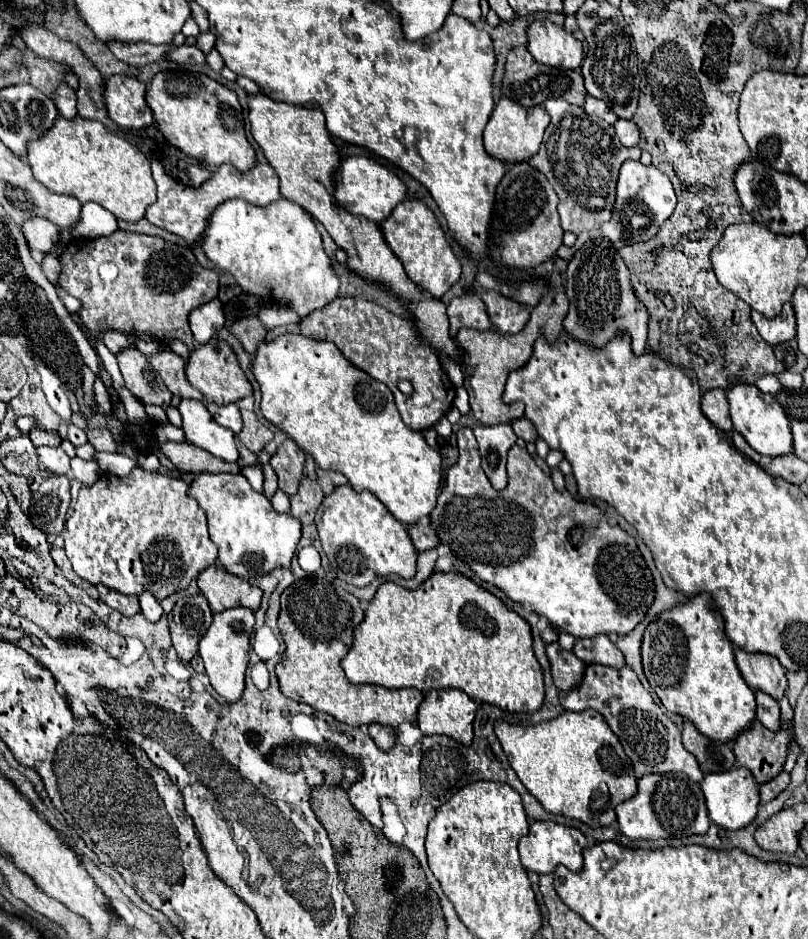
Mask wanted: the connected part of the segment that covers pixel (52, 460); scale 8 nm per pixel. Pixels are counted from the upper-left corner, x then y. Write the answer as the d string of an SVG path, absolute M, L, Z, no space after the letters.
M37 447L37 457L39 461L51 471L51 473L61 473L69 475L69 455L61 447Z

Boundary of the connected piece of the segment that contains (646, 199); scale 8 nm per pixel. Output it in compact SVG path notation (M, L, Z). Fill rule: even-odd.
M625 161L617 179L617 197L613 205L611 219L601 223L601 233L609 241L623 239L629 245L649 241L657 235L659 227L671 217L675 209L677 197L673 185L665 173L661 173L655 165L641 165L639 161Z

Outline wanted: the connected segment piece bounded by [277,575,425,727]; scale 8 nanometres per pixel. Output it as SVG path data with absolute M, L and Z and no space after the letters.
M315 575L297 579L289 589L285 589L279 613L279 629L287 645L285 655L277 665L281 691L283 695L325 711L347 725L379 723L399 727L403 721L415 723L417 709L425 699L419 689L389 691L375 685L353 685L343 673L341 659L351 649L353 631L363 617L365 613L357 597L337 585L317 581Z

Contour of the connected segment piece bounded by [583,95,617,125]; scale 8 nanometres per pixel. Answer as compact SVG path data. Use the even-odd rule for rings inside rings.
M585 95L585 105L583 105L583 109L585 109L585 113L589 113L589 115L601 117L601 119L607 121L609 125L613 125L613 123L617 121L617 115L611 111L611 107L609 107L605 101L595 99L595 97L591 97L591 95Z

